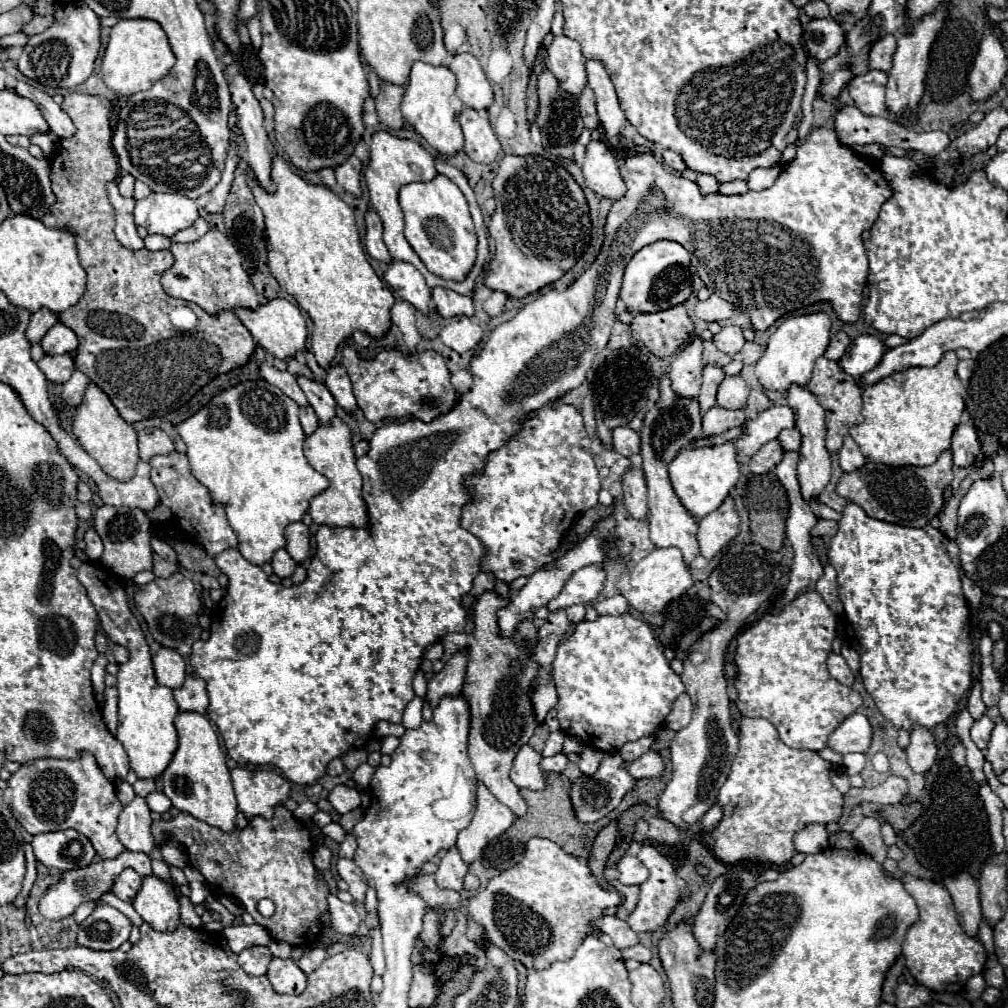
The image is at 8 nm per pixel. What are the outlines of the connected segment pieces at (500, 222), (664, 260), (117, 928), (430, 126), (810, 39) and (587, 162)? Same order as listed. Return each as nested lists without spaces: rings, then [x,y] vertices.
[[[506,155],[500,161],[500,169],[494,177],[494,199],[496,199],[496,211],[490,217],[488,233],[496,243],[496,253],[492,261],[488,263],[488,271],[484,275],[484,285],[494,291],[502,291],[508,297],[522,299],[556,279],[560,279],[574,263],[582,257],[584,249],[590,241],[590,217],[588,217],[588,205],[584,199],[582,189],[572,179],[572,175],[542,157],[514,157]]]
[[[656,241],[646,245],[626,265],[620,299],[630,313],[654,313],[682,305],[692,295],[692,275],[688,267],[690,253],[680,243]]]
[[[98,905],[92,915],[88,915],[78,929],[76,943],[94,951],[114,951],[120,949],[130,937],[132,923],[118,909],[108,905]]]
[[[414,63],[410,71],[410,81],[402,97],[402,115],[404,119],[442,155],[454,155],[464,147],[462,129],[458,115],[464,109],[464,103],[456,97],[456,77],[448,67],[434,67],[428,63]]]
[[[810,19],[804,31],[804,45],[808,49],[808,55],[816,61],[826,61],[830,55],[836,55],[844,43],[844,31],[834,19]]]
[[[590,141],[584,155],[582,173],[588,189],[606,199],[620,199],[626,193],[626,185],[620,177],[616,157],[602,141]]]

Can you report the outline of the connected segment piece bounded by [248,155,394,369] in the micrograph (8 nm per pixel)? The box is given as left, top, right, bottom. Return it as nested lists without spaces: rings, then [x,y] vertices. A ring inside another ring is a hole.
[[[274,155],[272,159],[272,181],[276,183],[276,191],[268,193],[256,179],[256,175],[248,169],[248,187],[264,213],[264,239],[268,247],[268,269],[272,277],[280,283],[280,287],[290,293],[296,303],[310,315],[314,321],[312,331],[312,351],[320,367],[328,367],[336,355],[336,347],[340,341],[352,335],[354,329],[360,329],[372,337],[382,337],[390,327],[390,307],[394,305],[394,295],[388,285],[376,275],[368,257],[362,249],[360,235],[354,223],[352,209],[328,187],[312,185],[300,175],[296,175],[288,161],[282,155]]]

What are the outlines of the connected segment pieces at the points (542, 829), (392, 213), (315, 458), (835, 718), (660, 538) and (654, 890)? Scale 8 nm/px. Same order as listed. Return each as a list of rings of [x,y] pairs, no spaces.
[[[544,773],[546,779],[546,787],[542,791],[530,791],[530,789],[520,789],[522,799],[528,805],[528,811],[524,817],[516,819],[514,825],[502,833],[498,839],[490,841],[482,853],[482,865],[488,869],[498,869],[504,871],[508,867],[512,867],[514,863],[518,863],[518,859],[522,859],[526,841],[532,837],[542,837],[542,839],[554,839],[554,843],[558,843],[564,851],[570,851],[570,855],[578,855],[582,859],[588,857],[592,841],[596,837],[596,833],[608,825],[612,819],[610,815],[596,821],[596,823],[580,823],[574,815],[572,803],[570,803],[570,781],[562,775],[562,773]]]
[[[376,131],[372,135],[372,143],[370,143],[370,163],[368,167],[364,169],[364,179],[366,179],[366,185],[368,185],[368,193],[370,193],[370,203],[374,207],[374,211],[380,215],[382,223],[384,223],[384,243],[392,255],[392,259],[396,261],[406,261],[406,263],[412,263],[426,279],[428,287],[434,289],[434,287],[448,287],[456,293],[462,293],[462,295],[470,295],[472,289],[474,289],[474,281],[476,277],[482,273],[482,267],[484,267],[484,259],[488,259],[488,239],[486,239],[486,229],[484,227],[476,227],[476,237],[478,237],[478,259],[474,263],[474,267],[470,269],[470,273],[466,275],[464,281],[446,281],[446,279],[440,279],[436,275],[432,275],[424,263],[420,261],[420,257],[414,253],[414,249],[410,247],[410,243],[406,241],[404,237],[404,219],[402,219],[402,209],[398,205],[398,189],[406,183],[412,183],[412,181],[430,181],[434,177],[434,159],[432,155],[416,141],[412,139],[400,139],[388,131]]]
[[[334,417],[328,425],[320,425],[314,435],[308,435],[304,441],[304,455],[308,463],[324,473],[330,481],[330,487],[316,497],[310,499],[310,517],[314,523],[322,523],[328,527],[366,527],[366,503],[360,495],[362,477],[356,469],[356,455],[352,449],[352,435],[350,427],[340,419]]]
[[[816,591],[802,593],[778,613],[766,613],[756,625],[736,635],[738,675],[736,707],[746,717],[768,719],[792,749],[820,751],[828,735],[860,705],[862,697],[830,677],[826,657],[832,651],[836,617]]]
[[[668,373],[660,379],[660,399],[656,407],[652,407],[644,417],[644,427],[640,431],[640,455],[644,459],[644,477],[648,485],[648,523],[650,523],[650,539],[656,547],[678,547],[684,553],[684,561],[690,563],[698,555],[698,519],[682,507],[678,495],[674,495],[674,487],[670,487],[668,463],[676,457],[676,453],[702,437],[702,415],[698,399],[678,399],[674,389],[670,387]]]
[[[642,845],[638,855],[636,855],[650,871],[650,877],[640,885],[640,901],[638,907],[634,909],[634,913],[626,919],[630,923],[630,929],[640,933],[640,931],[656,931],[664,925],[666,917],[670,915],[672,907],[676,905],[680,893],[684,891],[684,881],[674,873],[674,865],[668,857],[664,857],[656,847],[652,845]]]

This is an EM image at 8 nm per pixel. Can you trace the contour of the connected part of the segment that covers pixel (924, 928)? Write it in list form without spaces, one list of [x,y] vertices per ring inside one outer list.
[[[904,875],[902,883],[920,909],[920,917],[914,925],[910,925],[906,941],[902,945],[908,971],[916,981],[920,981],[920,985],[932,991],[952,991],[952,993],[964,991],[966,981],[972,975],[982,973],[984,969],[986,963],[984,945],[976,937],[970,937],[966,935],[966,931],[962,931],[956,919],[952,897],[942,885],[914,875]]]

